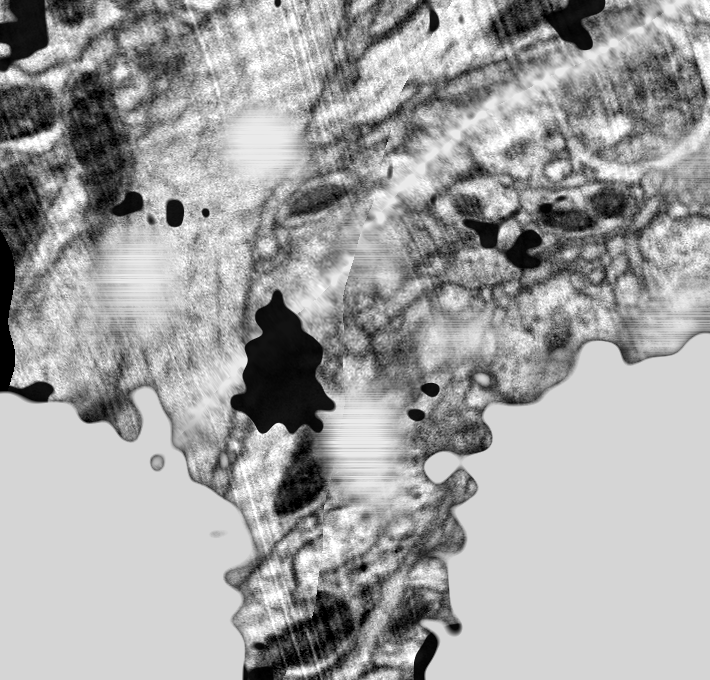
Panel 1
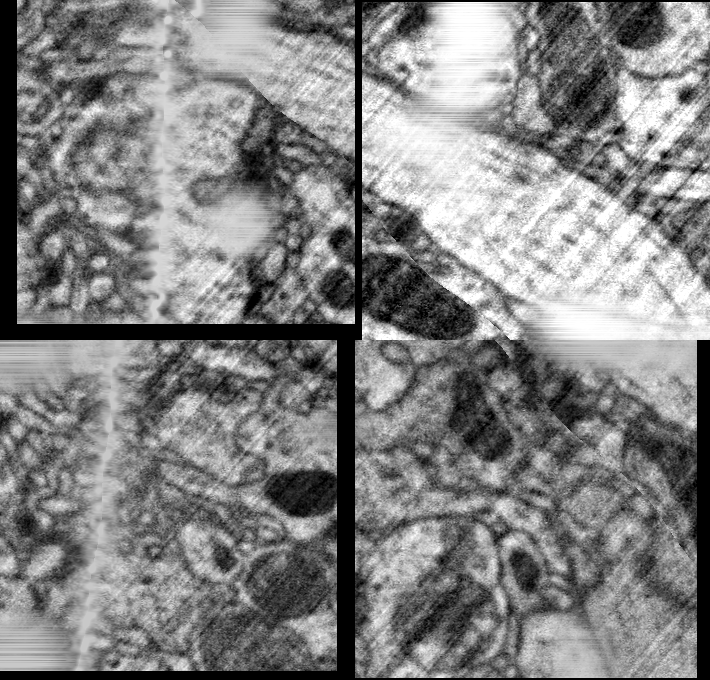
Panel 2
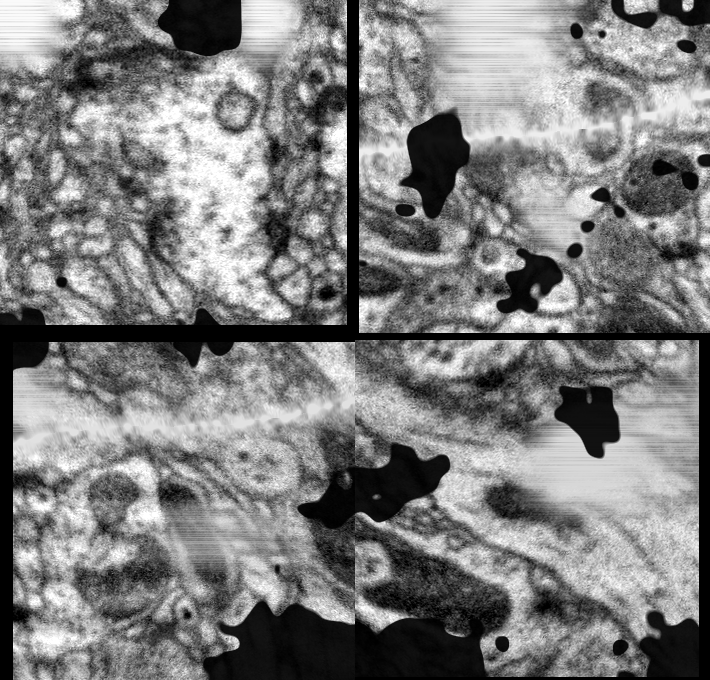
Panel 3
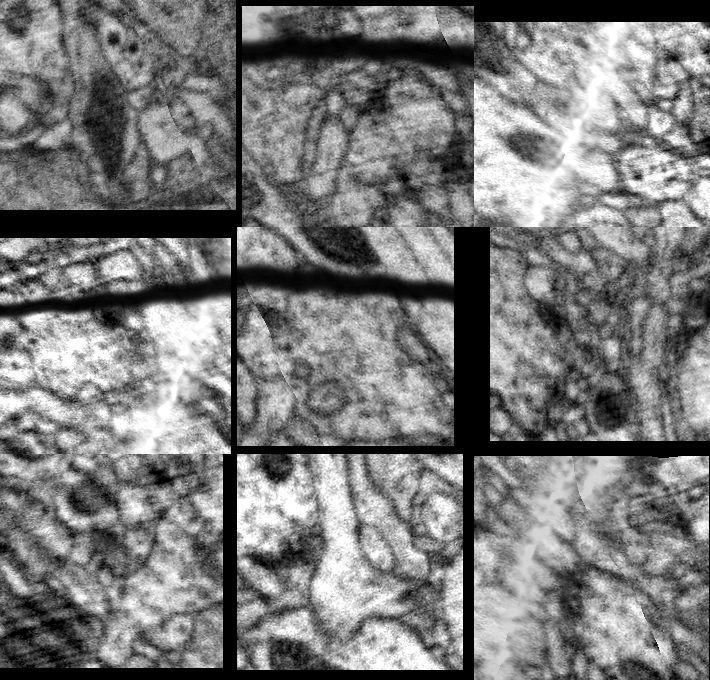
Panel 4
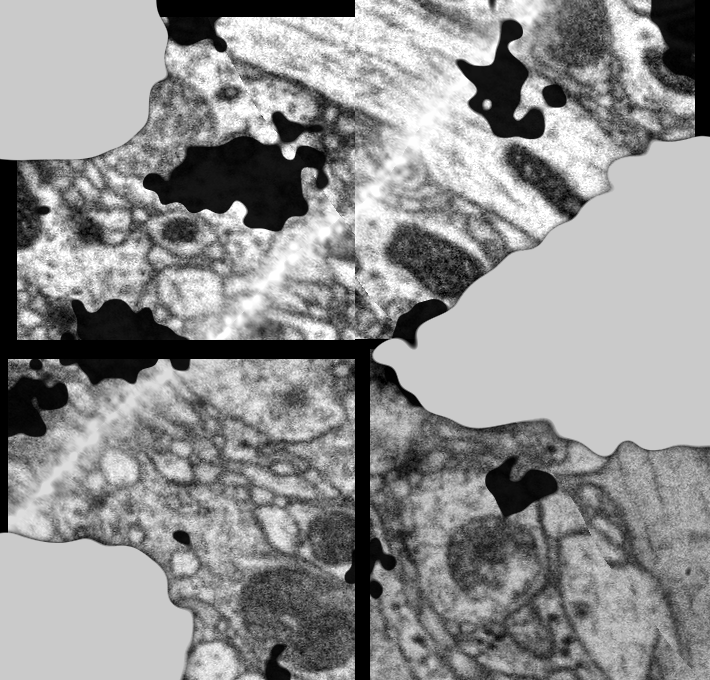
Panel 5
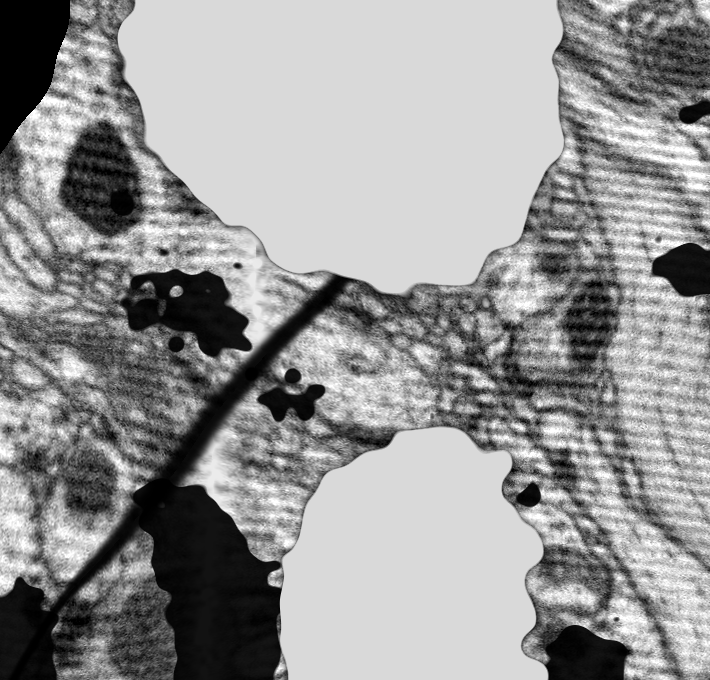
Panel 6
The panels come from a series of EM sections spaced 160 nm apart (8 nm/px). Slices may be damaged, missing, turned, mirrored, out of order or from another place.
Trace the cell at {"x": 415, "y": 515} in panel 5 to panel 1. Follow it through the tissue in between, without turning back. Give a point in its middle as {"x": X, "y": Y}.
{"x": 347, "y": 533}

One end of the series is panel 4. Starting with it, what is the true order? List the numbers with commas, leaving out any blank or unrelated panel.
4, 3, 2, 5, 6, 1

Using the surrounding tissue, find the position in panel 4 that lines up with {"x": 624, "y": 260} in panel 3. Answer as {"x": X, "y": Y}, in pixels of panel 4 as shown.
{"x": 44, "y": 565}

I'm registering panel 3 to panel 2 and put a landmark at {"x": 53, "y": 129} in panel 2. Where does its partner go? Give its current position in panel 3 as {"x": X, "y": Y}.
{"x": 58, "y": 75}

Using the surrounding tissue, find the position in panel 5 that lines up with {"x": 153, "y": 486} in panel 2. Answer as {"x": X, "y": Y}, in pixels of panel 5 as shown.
{"x": 203, "y": 445}

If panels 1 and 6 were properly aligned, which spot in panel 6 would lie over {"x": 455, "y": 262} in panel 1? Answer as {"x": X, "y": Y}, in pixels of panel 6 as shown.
{"x": 445, "y": 301}

